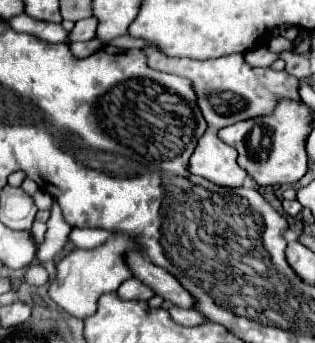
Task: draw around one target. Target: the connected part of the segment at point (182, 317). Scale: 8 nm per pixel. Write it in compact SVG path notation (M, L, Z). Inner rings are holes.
M172 306L168 312L170 312L170 316L172 316L174 322L184 324L184 326L196 326L196 324L202 324L204 322L204 316L200 312L194 312L194 308Z

